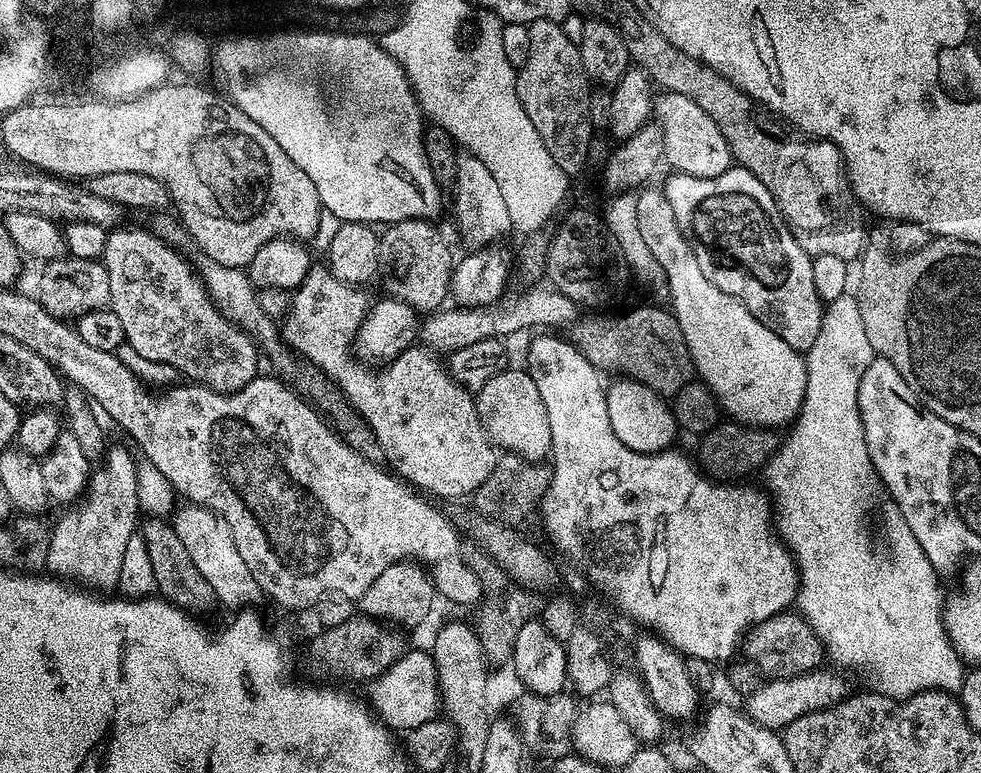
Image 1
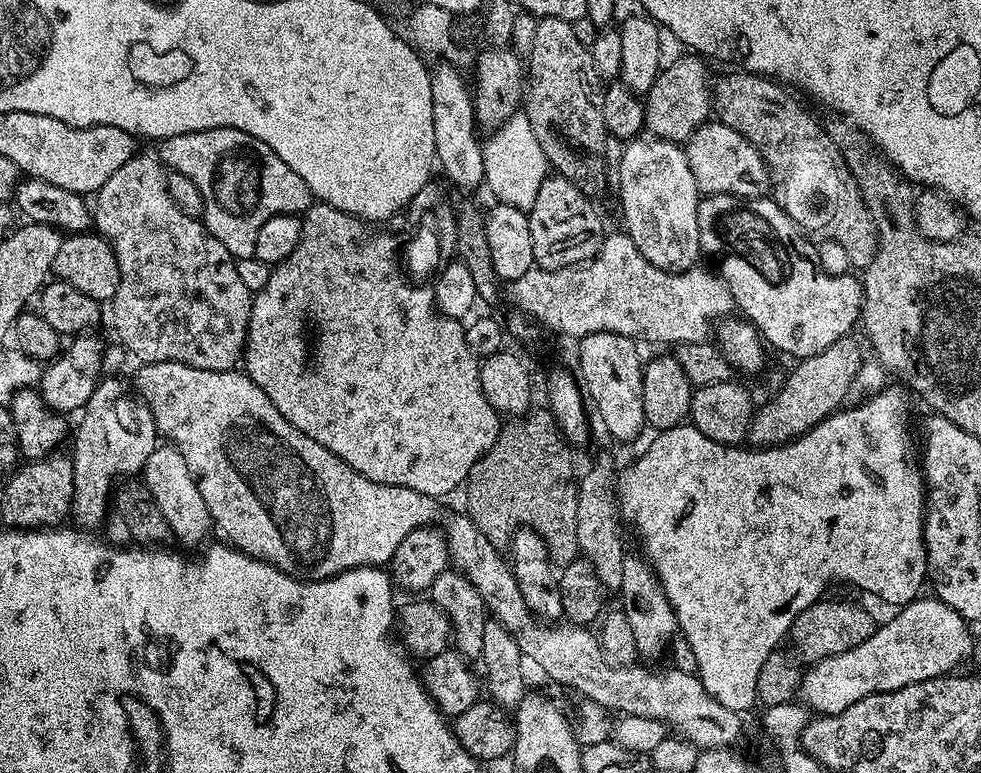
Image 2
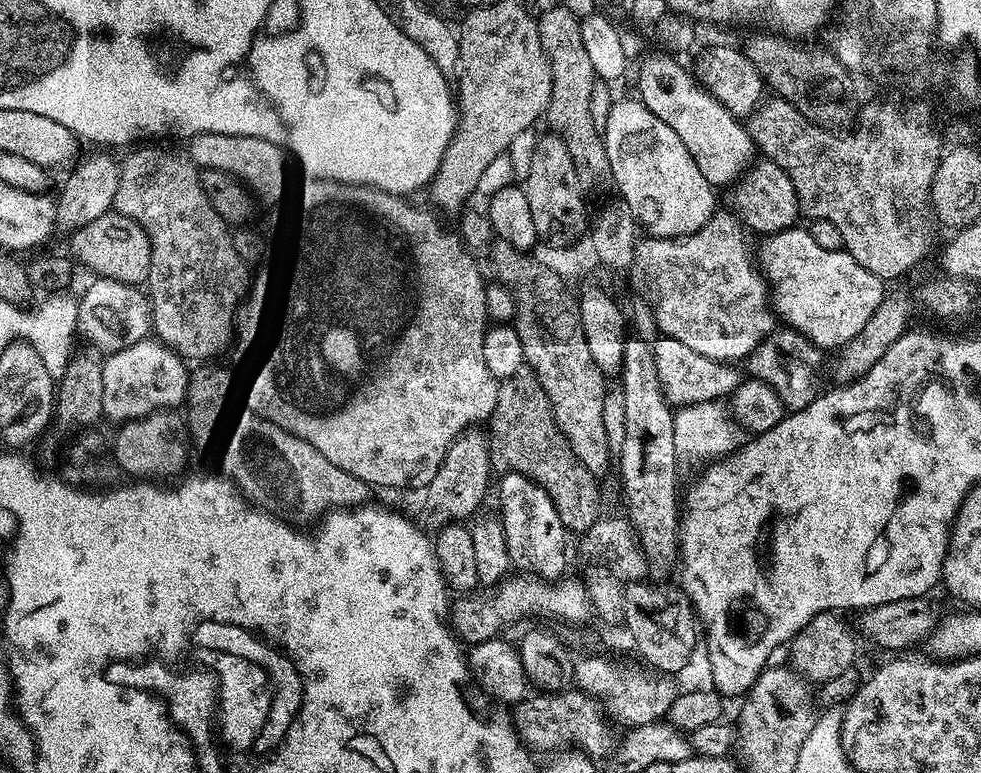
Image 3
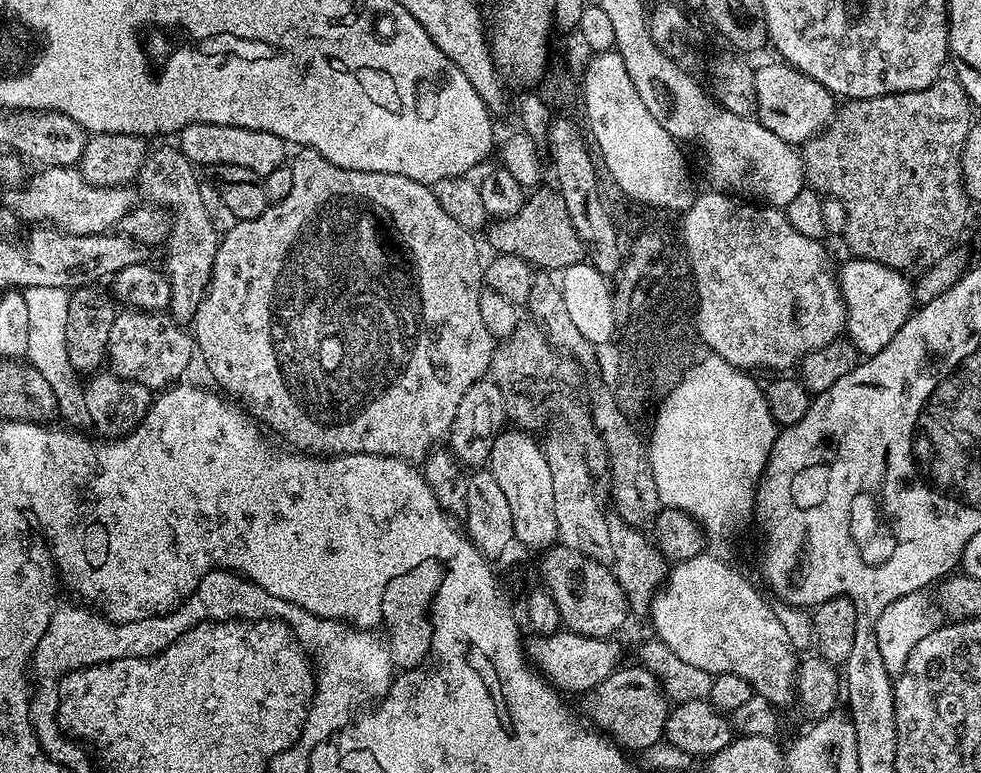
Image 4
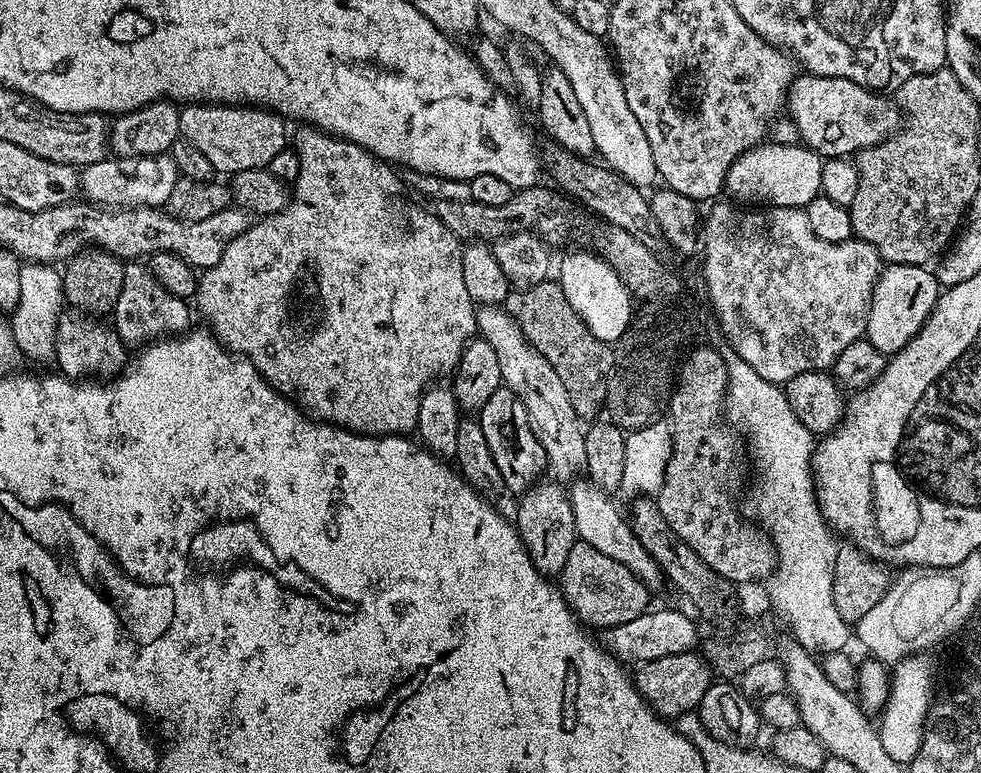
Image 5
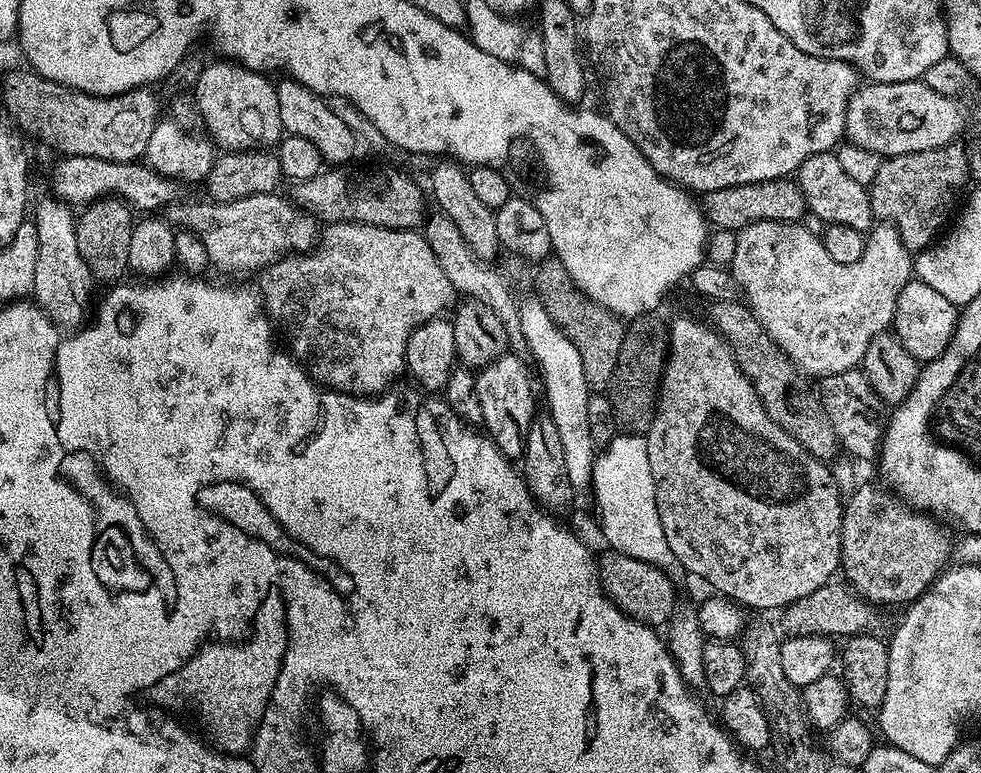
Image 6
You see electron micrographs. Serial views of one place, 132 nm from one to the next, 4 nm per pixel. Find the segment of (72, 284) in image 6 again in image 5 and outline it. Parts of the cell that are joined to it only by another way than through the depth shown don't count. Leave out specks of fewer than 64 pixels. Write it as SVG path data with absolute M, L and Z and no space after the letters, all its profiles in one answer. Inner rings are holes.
M68 310L56 321L56 355L54 364L60 367L57 369L67 376L69 380L80 382L85 378L115 378L124 371L130 358L129 349L122 342L122 338L118 338L115 327L108 322L103 324L100 320L103 319L93 318L91 315L75 310Z

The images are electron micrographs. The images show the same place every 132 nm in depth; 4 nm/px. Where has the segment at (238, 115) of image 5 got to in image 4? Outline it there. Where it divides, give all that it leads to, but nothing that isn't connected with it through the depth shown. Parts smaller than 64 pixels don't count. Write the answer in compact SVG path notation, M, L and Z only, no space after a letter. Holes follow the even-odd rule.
M191 124L178 134L178 147L185 158L193 165L211 166L213 164L237 164L246 166L257 176L263 178L270 170L285 167L284 148L286 142L269 132L250 130L238 126L218 126L217 124Z

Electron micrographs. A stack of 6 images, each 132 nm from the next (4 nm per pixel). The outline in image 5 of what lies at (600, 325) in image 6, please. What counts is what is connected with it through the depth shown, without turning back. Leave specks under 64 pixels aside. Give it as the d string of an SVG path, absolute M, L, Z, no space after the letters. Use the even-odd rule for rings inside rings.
M549 278L538 282L538 286L521 288L505 298L502 307L518 322L522 334L545 358L564 356L564 372L568 372L566 390L575 406L576 415L585 421L592 422L601 415L605 407L604 377L608 375L608 350L589 336L586 322L566 302L567 294L555 279Z

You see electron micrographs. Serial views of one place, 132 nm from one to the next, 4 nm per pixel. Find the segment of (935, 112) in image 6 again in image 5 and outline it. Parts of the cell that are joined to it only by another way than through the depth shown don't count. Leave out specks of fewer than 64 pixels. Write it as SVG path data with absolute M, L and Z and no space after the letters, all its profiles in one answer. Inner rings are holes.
M797 75L790 87L786 101L786 112L797 127L796 136L799 143L811 148L821 158L852 158L857 153L887 140L902 127L902 113L887 95L871 88L863 88L846 78L830 78L829 76Z

